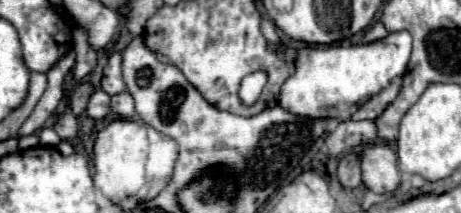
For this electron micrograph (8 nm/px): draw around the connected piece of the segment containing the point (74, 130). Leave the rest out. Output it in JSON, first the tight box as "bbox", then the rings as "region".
{"bbox":[54,111,80,139],"region":[[[66,111],[56,123],[54,123],[54,131],[62,137],[62,139],[74,139],[80,135],[80,125],[78,125],[78,119]]]}

